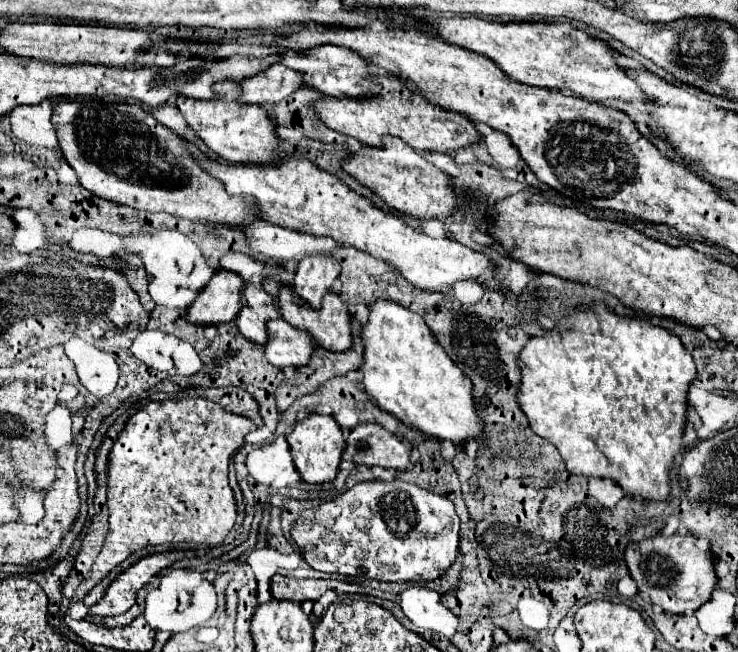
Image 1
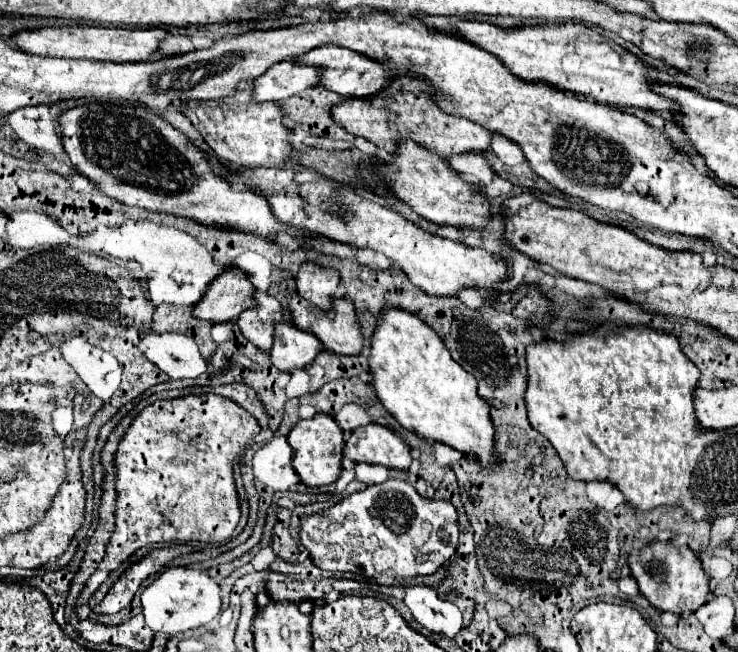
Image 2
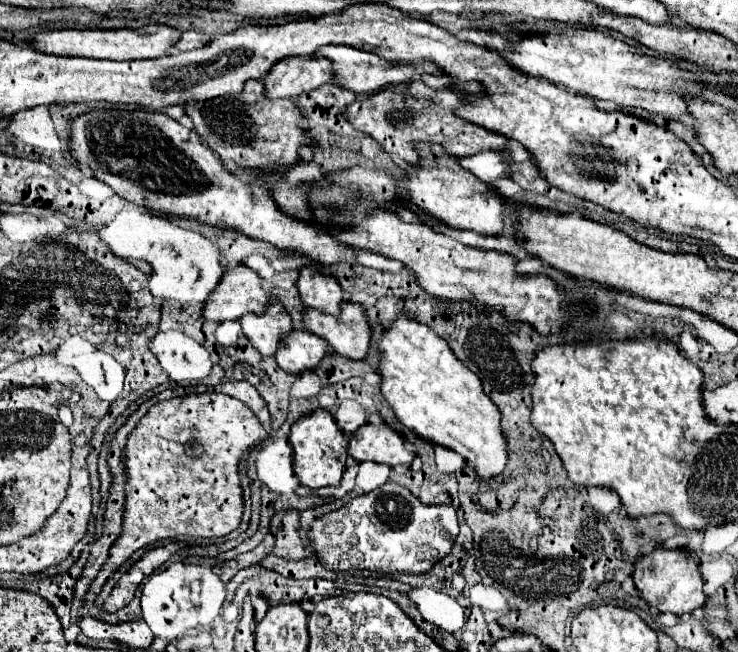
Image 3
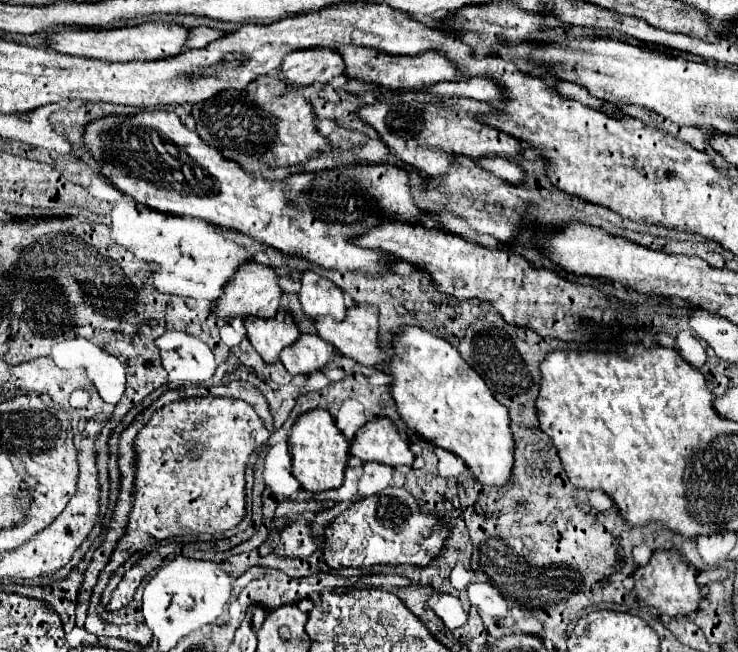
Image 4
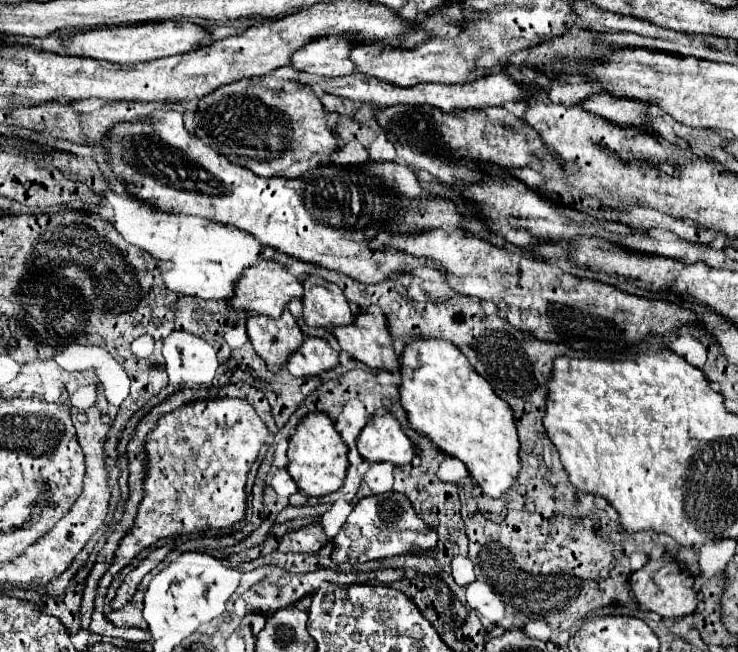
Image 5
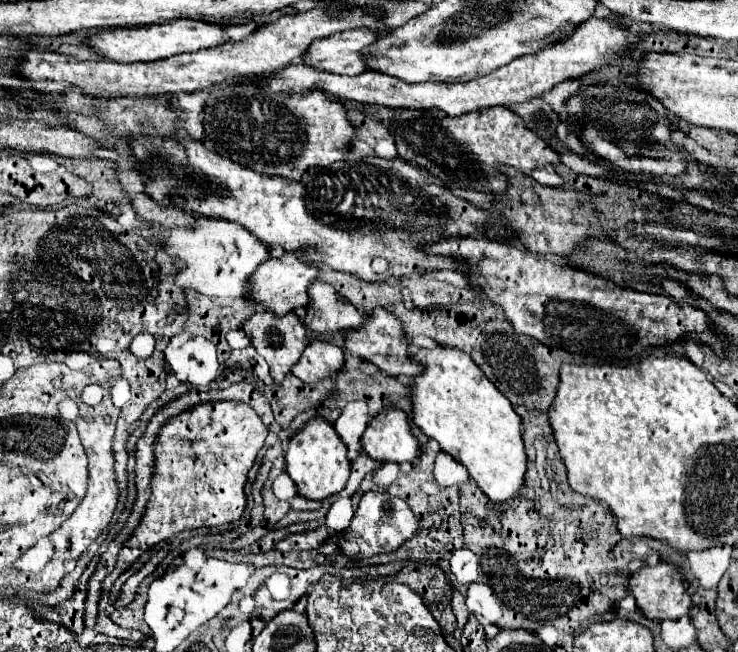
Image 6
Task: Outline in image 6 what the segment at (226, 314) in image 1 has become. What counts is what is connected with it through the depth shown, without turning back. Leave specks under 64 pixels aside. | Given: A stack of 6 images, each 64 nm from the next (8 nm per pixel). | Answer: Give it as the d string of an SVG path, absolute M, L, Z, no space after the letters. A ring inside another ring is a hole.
M284 254L282 258L270 258L264 264L260 264L250 276L248 276L248 298L256 304L262 304L266 310L274 312L276 316L284 316L286 312L292 312L298 306L308 304L308 284L318 280L320 270L316 266L310 266L300 260L300 254Z

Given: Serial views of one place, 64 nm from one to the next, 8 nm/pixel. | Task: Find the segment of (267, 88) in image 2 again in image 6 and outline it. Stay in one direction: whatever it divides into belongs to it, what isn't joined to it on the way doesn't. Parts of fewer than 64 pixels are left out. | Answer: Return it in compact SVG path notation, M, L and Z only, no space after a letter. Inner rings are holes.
M358 28L314 40L304 52L304 64L322 72L356 76L366 70L364 60L360 60L360 50L368 48L376 38L366 28Z

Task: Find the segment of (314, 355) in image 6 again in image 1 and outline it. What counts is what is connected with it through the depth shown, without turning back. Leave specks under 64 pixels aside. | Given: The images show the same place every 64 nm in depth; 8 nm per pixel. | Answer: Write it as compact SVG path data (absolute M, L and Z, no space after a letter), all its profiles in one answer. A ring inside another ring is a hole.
M268 320L268 342L264 344L264 356L276 368L298 368L308 364L314 342L308 332L290 326L286 320Z

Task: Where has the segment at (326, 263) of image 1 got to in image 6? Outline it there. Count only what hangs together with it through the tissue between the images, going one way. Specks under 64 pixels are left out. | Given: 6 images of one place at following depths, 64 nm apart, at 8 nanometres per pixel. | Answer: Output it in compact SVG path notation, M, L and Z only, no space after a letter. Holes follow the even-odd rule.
M316 280L308 286L310 302L306 306L306 318L304 324L312 332L318 334L334 334L334 332L346 332L362 324L364 316L348 302L344 300L334 286L328 286L326 282Z

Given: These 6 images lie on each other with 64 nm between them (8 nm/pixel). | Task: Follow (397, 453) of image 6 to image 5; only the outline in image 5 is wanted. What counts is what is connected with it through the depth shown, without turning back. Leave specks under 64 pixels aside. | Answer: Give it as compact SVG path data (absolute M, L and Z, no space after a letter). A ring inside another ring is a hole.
M390 412L370 418L356 440L356 448L368 462L390 462L394 466L404 466L414 458L412 442Z

